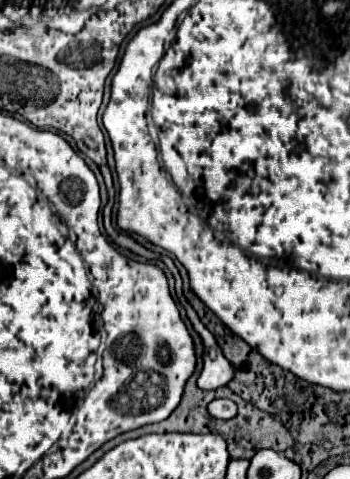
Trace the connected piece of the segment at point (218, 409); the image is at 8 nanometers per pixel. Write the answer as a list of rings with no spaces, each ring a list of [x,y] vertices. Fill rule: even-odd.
[[[214,399],[210,403],[210,415],[214,415],[216,419],[232,419],[236,417],[238,407],[230,401],[230,399]]]

